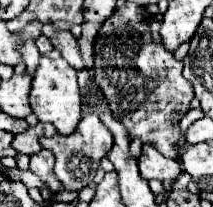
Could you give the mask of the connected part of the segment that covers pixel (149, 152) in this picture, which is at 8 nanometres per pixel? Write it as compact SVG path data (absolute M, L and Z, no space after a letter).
M143 146L143 152L137 160L141 178L145 180L161 180L161 182L175 182L181 174L179 160L165 158L153 146Z

